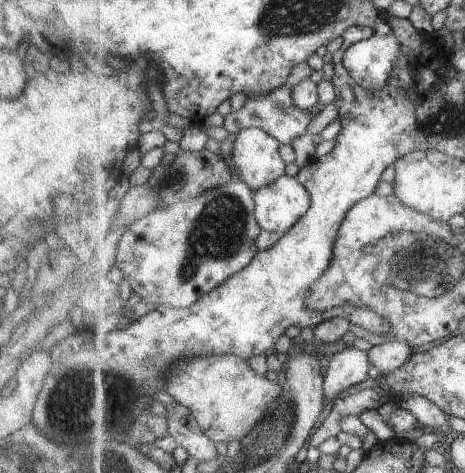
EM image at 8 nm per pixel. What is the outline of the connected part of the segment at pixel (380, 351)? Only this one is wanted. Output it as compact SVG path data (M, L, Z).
M388 341L369 350L370 366L376 368L381 377L400 368L413 355L412 352L410 344Z

